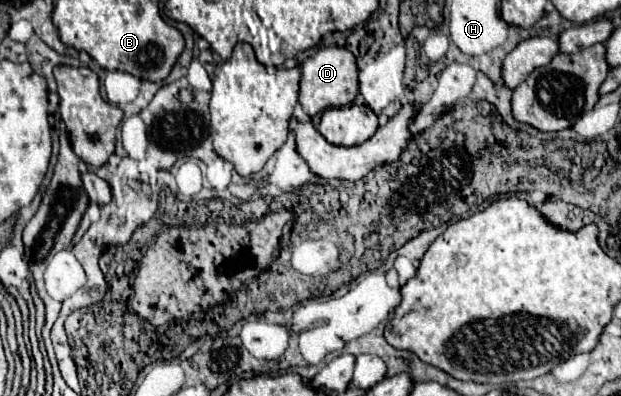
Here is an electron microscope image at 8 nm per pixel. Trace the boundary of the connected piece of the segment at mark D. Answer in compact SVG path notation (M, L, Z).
M323 47L301 65L299 103L307 115L317 115L329 107L343 107L353 103L359 93L358 67L355 57L345 47Z

